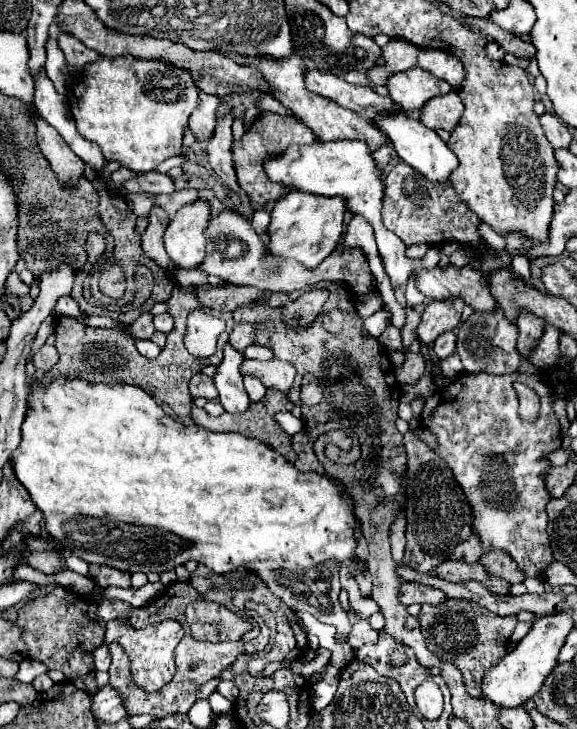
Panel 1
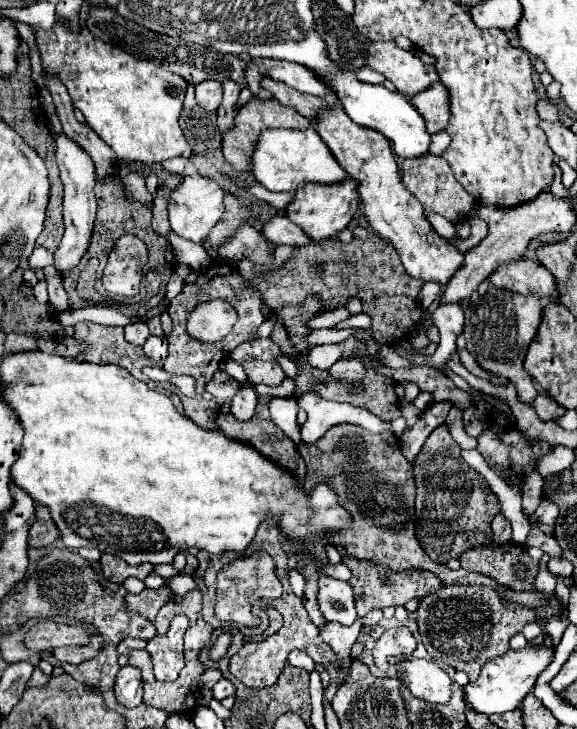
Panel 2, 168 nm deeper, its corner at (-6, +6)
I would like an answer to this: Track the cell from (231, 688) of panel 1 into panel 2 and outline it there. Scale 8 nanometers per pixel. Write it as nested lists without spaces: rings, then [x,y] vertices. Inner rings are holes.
[[[221,678],[221,680],[213,686],[213,696],[215,696],[217,700],[223,700],[223,698],[233,696],[233,694],[235,694],[235,686],[233,686],[233,682],[227,680],[227,678]]]

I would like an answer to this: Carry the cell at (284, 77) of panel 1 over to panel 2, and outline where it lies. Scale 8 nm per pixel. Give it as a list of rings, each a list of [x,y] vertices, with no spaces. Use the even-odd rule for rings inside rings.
[[[339,102],[331,110],[323,112],[313,122],[313,126],[329,146],[333,156],[339,160],[343,170],[353,180],[357,180],[359,196],[365,204],[365,218],[369,220],[371,228],[379,232],[379,236],[387,238],[393,244],[405,270],[415,278],[447,284],[451,276],[463,266],[463,254],[435,232],[435,228],[425,218],[419,200],[415,200],[415,196],[411,196],[411,192],[403,188],[391,142],[379,132],[355,124],[345,114]]]

